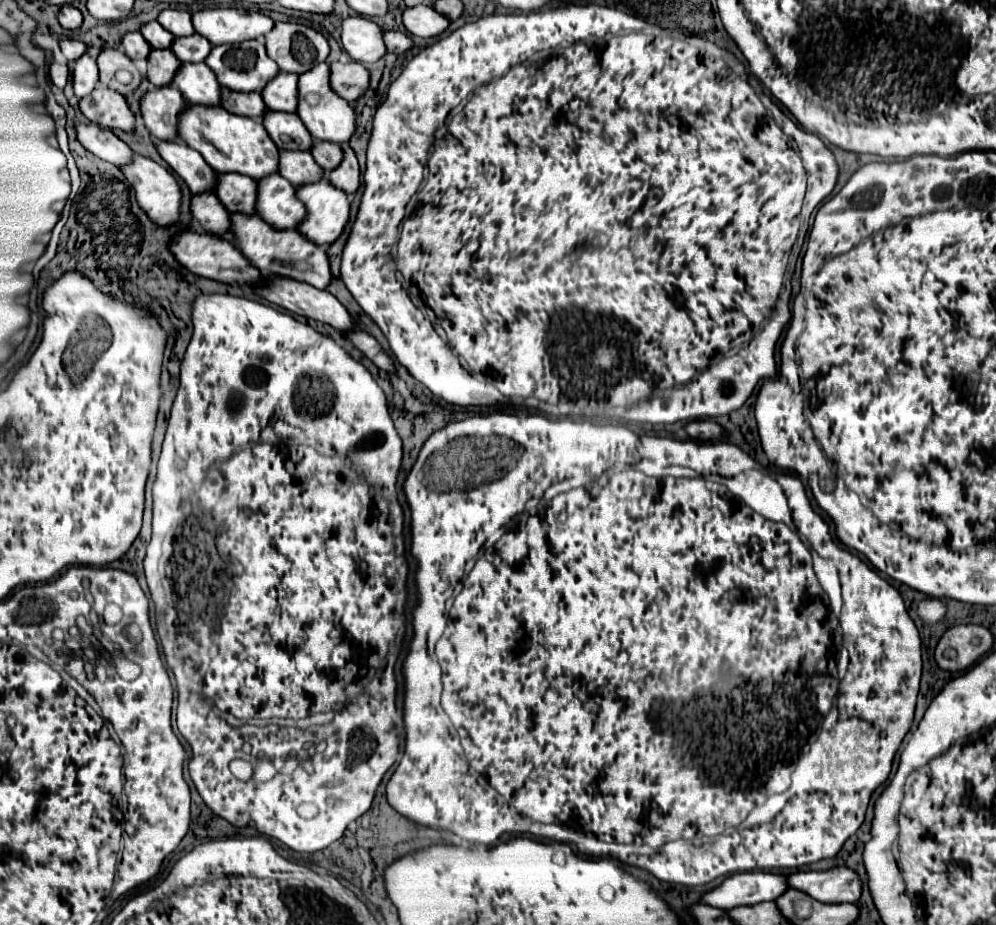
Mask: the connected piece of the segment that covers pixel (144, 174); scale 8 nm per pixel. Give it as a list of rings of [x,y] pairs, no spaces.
[[[134,155],[130,165],[122,165],[122,175],[130,181],[138,205],[158,225],[172,225],[180,213],[180,187],[170,171],[156,161]]]

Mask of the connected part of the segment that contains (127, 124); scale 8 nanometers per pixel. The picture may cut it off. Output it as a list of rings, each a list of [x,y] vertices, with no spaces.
[[[98,85],[90,97],[80,99],[80,111],[88,121],[98,123],[100,127],[122,131],[134,129],[134,115],[128,109],[124,97],[102,85]]]

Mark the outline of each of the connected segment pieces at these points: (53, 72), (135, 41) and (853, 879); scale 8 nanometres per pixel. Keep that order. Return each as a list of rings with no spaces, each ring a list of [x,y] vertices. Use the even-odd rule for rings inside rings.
[[[54,61],[52,65],[50,65],[50,79],[52,79],[52,83],[58,87],[58,89],[64,89],[64,85],[66,85],[66,81],[68,81],[68,65],[66,63],[58,63],[58,61]]]
[[[138,31],[126,33],[122,37],[122,49],[130,59],[146,59],[150,53],[150,45],[146,43],[146,39]]]
[[[848,867],[798,871],[788,875],[788,887],[804,891],[822,903],[856,903],[862,893],[858,875]]]

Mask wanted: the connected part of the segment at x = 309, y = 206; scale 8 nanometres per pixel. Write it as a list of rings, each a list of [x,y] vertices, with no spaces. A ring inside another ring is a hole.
[[[322,177],[316,183],[298,185],[296,197],[306,207],[306,217],[298,223],[298,231],[318,245],[334,243],[348,221],[350,203],[346,193]]]

